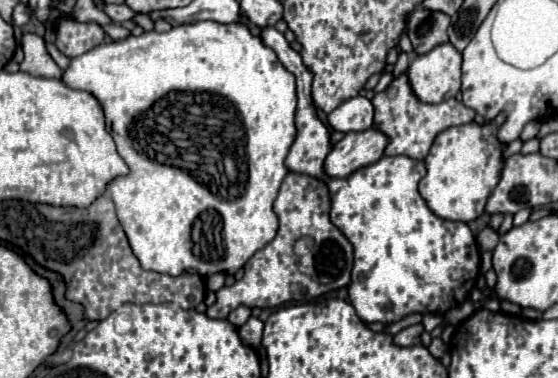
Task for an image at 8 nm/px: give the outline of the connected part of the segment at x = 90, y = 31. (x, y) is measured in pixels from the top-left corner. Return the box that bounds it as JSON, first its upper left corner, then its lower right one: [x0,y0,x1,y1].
[54,16,104,56]

